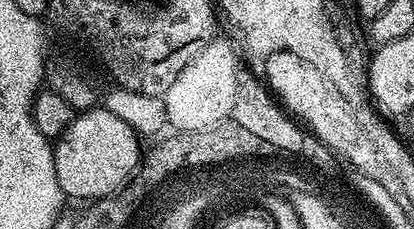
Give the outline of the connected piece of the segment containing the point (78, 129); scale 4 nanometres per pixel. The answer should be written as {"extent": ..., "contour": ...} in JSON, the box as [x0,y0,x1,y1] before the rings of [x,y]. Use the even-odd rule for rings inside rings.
{"extent":[52,108,141,200],"contour":[[[89,108],[77,113],[68,129],[55,139],[52,148],[54,172],[61,192],[69,199],[95,200],[123,187],[141,165],[140,142],[134,128],[130,128],[126,120],[118,120],[114,112]]]}

